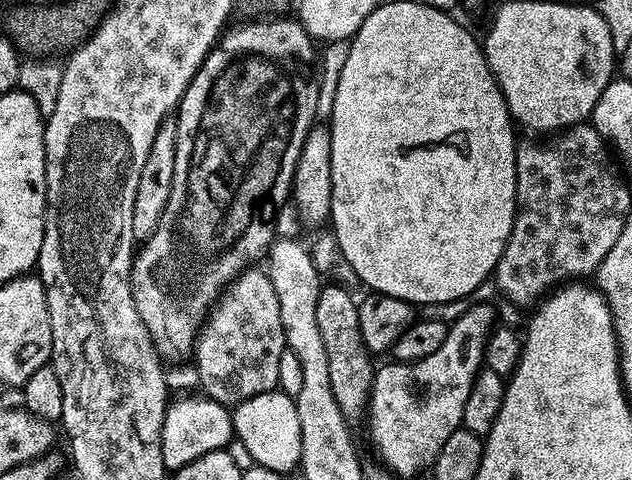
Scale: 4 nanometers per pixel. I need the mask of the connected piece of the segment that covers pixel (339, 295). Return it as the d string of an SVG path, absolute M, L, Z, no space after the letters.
M327 283L319 290L317 299L317 331L321 333L321 343L325 345L325 359L329 361L329 387L333 387L333 399L337 399L337 407L341 407L343 416L354 419L362 414L367 406L371 393L373 380L372 356L363 346L361 339L361 323L359 322L359 307L354 297L343 286L334 283Z

